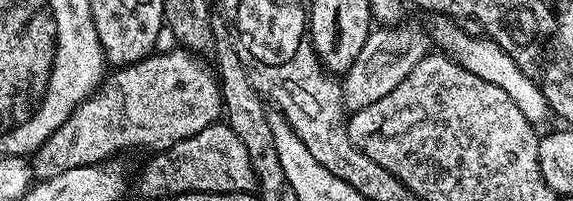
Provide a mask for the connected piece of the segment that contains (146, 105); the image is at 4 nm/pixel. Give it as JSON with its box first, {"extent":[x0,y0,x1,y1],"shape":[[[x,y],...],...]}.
{"extent":[31,48,223,180],"shape":[[[176,48],[177,50],[169,50],[166,54],[162,52],[154,52],[148,58],[144,58],[142,62],[137,62],[134,66],[126,66],[117,68],[108,75],[106,81],[102,82],[99,89],[96,90],[89,98],[78,106],[75,112],[71,112],[71,116],[65,123],[59,127],[50,138],[44,142],[37,150],[34,150],[31,155],[31,165],[33,167],[34,179],[40,180],[50,178],[51,176],[59,176],[62,172],[67,172],[70,168],[79,168],[80,166],[95,166],[98,162],[108,162],[116,159],[117,154],[121,154],[124,150],[153,150],[149,152],[160,152],[170,150],[175,144],[179,144],[183,140],[187,140],[191,136],[195,136],[199,132],[203,132],[203,128],[214,125],[222,117],[223,107],[221,105],[221,83],[218,82],[216,73],[212,69],[209,70],[200,61],[198,55],[189,53],[184,48]]]}

